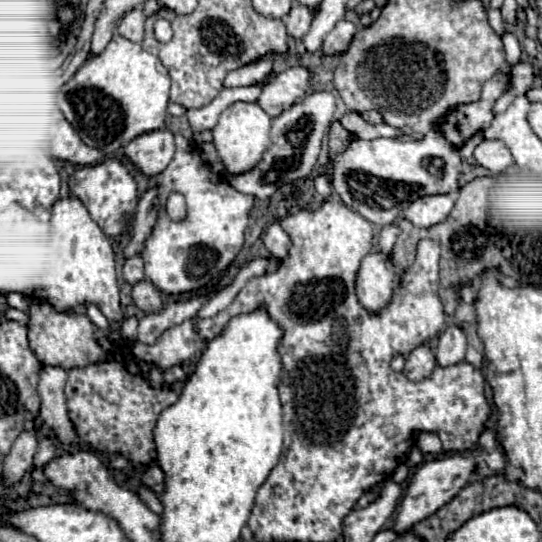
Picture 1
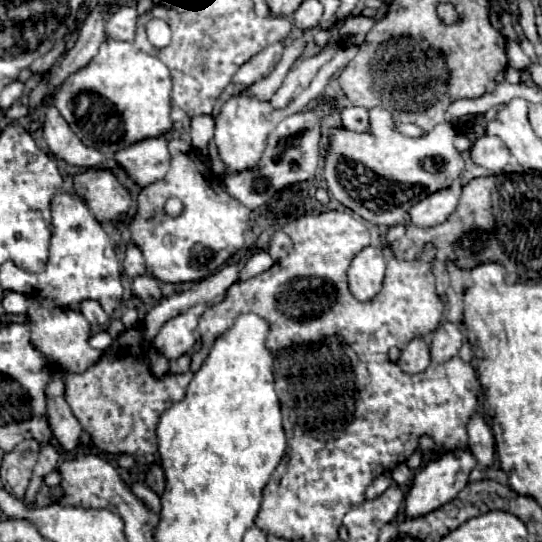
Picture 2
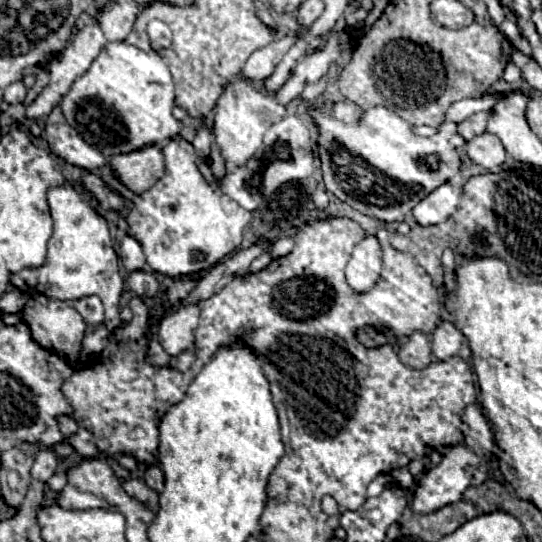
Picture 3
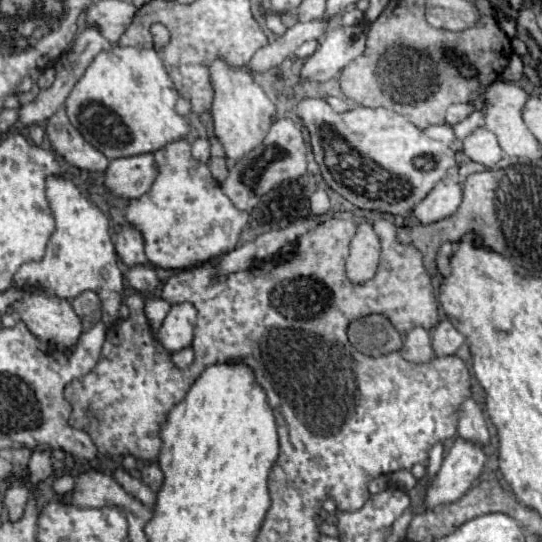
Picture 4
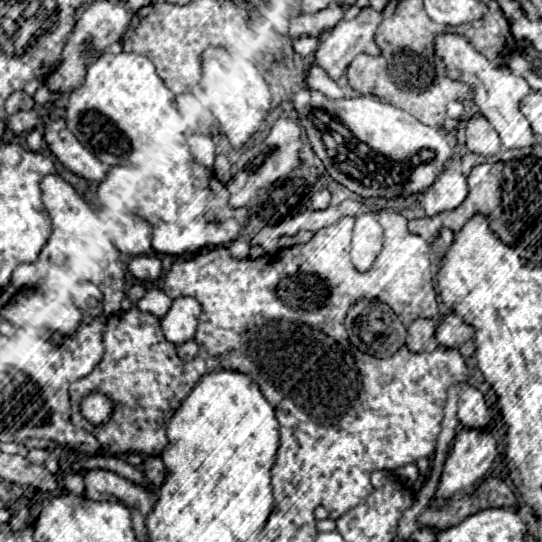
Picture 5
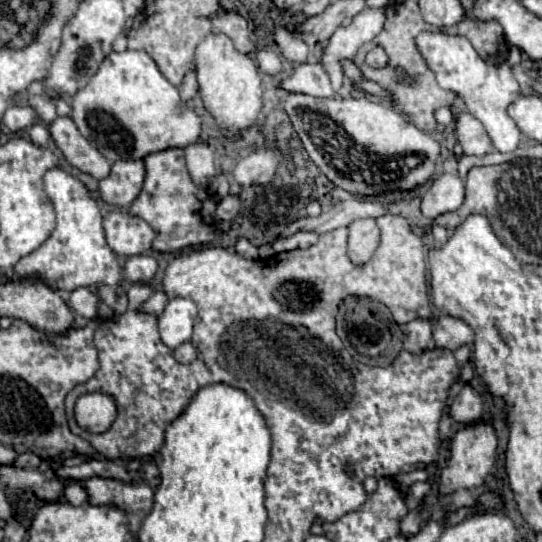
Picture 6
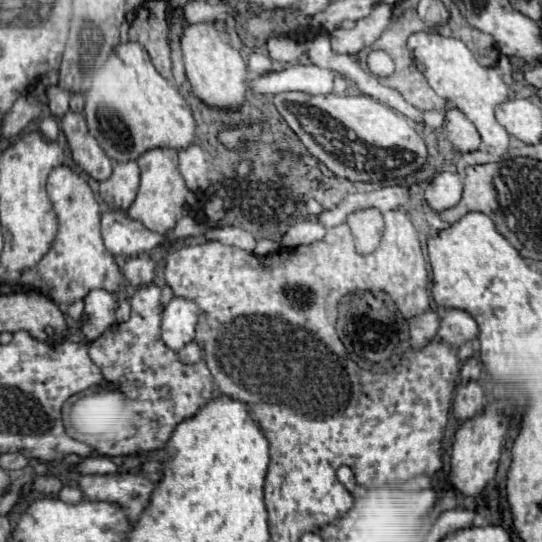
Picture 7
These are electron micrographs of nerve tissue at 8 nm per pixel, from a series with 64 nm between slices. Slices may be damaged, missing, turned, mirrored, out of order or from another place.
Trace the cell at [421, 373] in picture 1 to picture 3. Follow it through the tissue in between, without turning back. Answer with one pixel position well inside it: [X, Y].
[416, 352]

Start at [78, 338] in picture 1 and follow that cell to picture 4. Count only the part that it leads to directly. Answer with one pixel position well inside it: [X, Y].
[54, 320]

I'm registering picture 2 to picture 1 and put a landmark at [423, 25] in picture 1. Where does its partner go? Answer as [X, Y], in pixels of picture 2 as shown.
[429, 23]

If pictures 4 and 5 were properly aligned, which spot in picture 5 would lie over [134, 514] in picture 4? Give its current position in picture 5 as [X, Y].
[138, 509]

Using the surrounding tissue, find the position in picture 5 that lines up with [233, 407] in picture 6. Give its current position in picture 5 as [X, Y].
[237, 402]

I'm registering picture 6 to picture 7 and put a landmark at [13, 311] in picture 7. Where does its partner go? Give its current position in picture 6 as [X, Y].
[10, 295]

